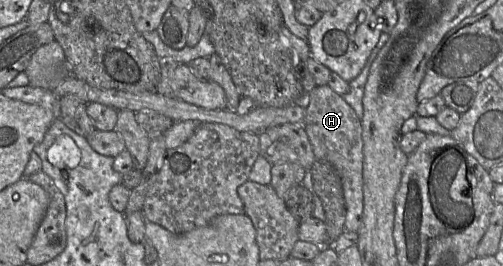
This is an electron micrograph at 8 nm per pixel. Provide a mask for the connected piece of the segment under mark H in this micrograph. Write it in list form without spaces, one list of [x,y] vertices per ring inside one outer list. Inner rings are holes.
[[[316,85],[308,92],[303,128],[316,160],[329,162],[338,172],[346,207],[345,230],[358,232],[363,213],[362,124],[355,110],[329,85]]]

